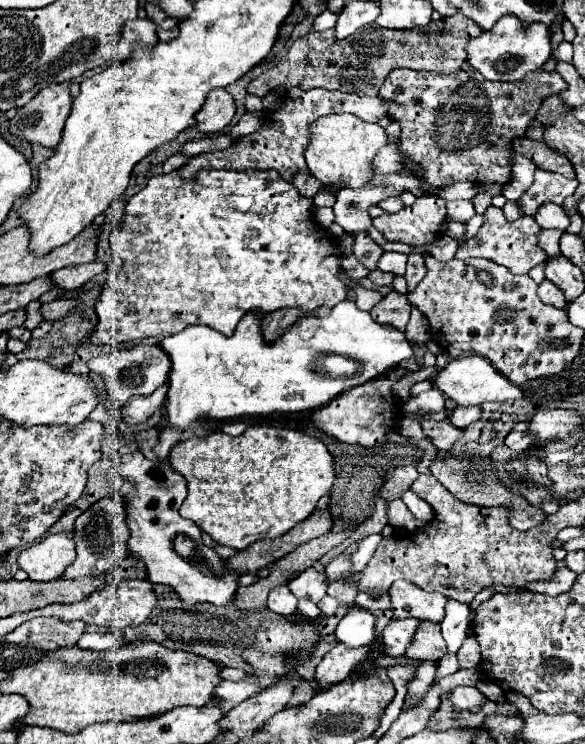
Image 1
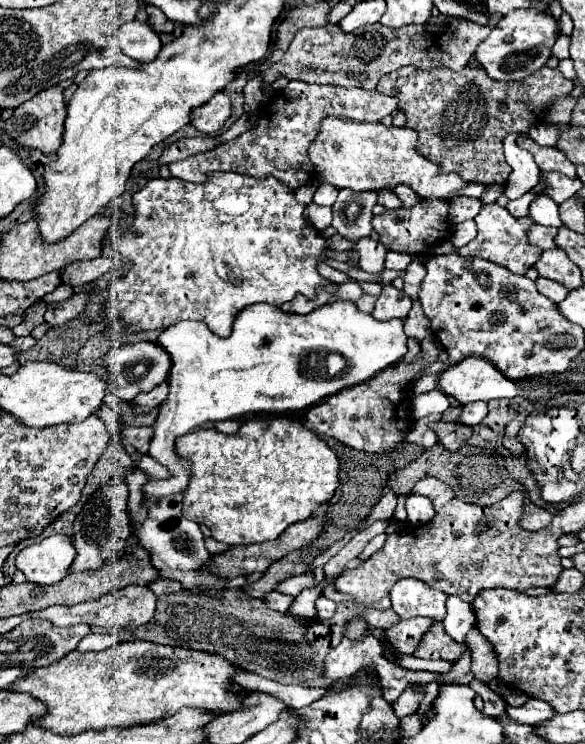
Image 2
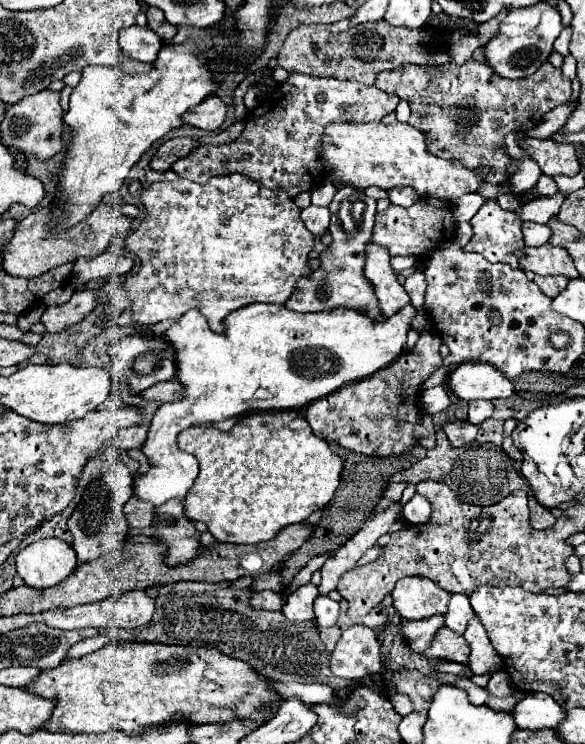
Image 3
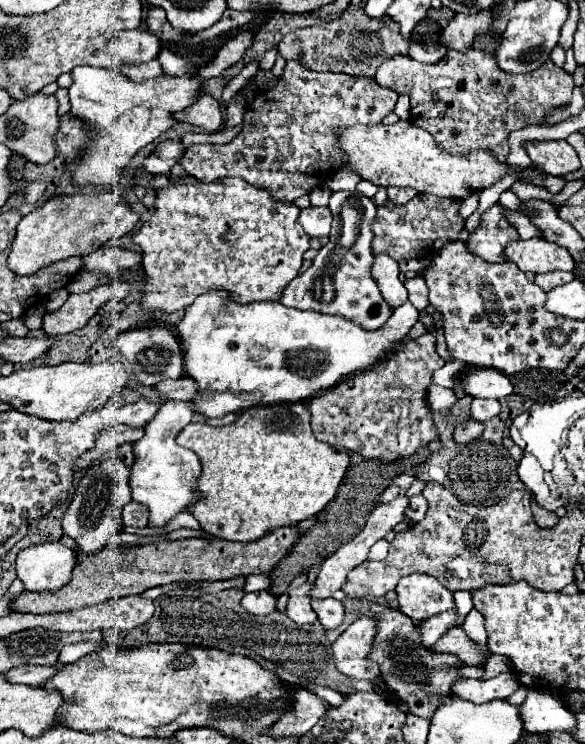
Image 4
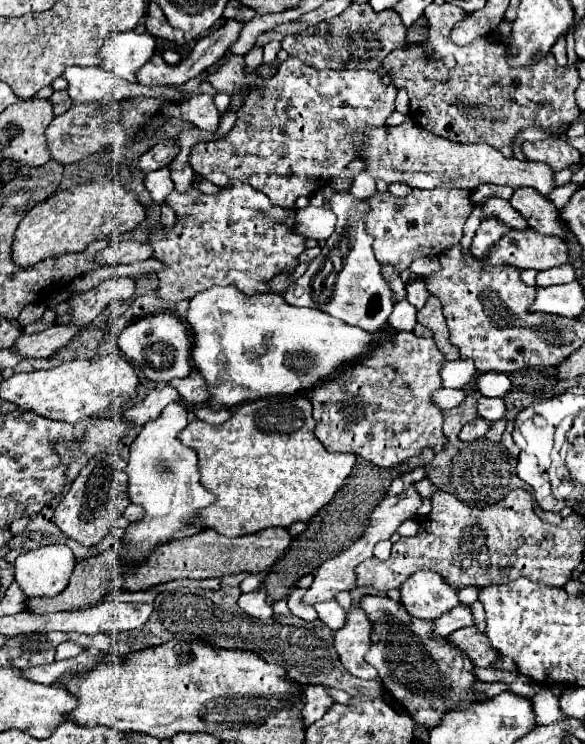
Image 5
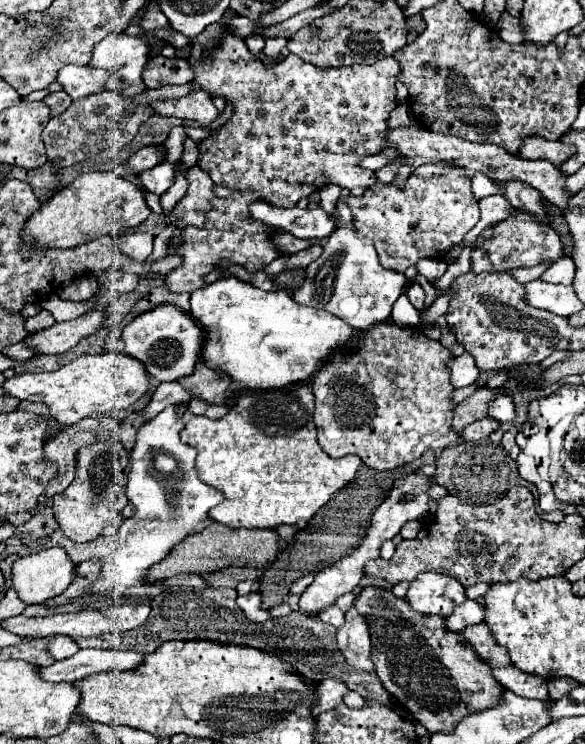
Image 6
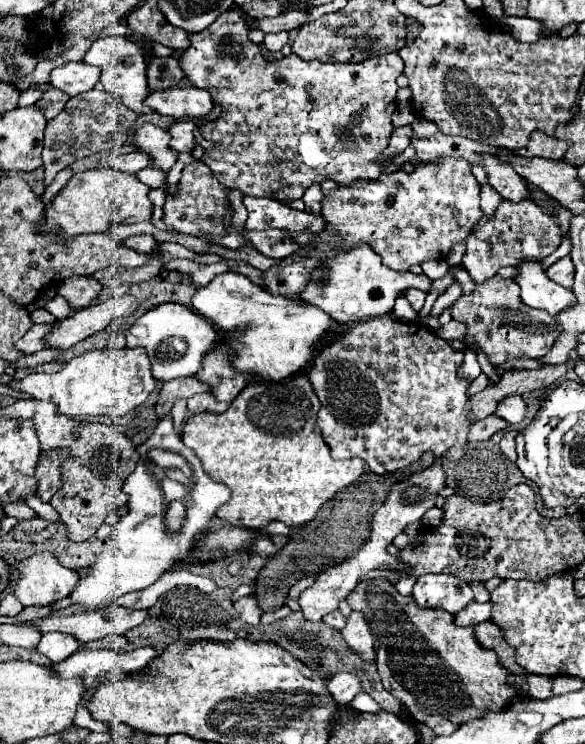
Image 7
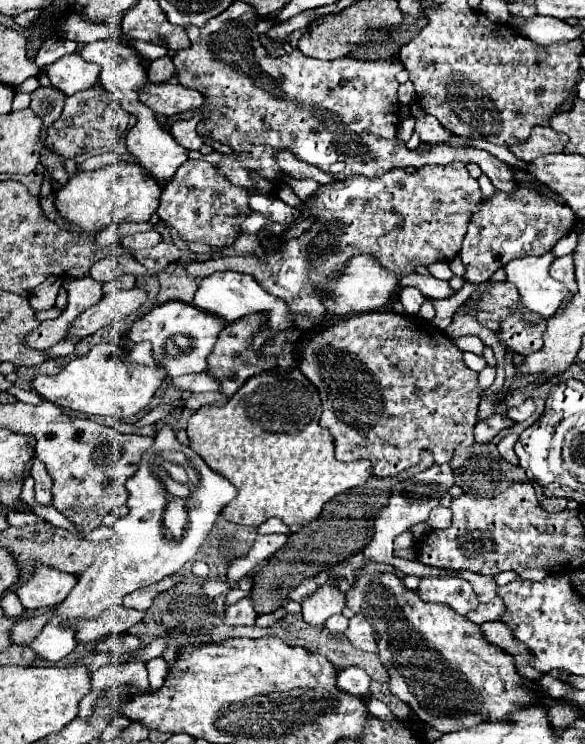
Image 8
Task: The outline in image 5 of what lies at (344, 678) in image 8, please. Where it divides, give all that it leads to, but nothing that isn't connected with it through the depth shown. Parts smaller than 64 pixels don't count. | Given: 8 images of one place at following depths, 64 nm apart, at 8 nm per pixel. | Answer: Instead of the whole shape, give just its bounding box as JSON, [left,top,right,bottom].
[302,686,332,728]

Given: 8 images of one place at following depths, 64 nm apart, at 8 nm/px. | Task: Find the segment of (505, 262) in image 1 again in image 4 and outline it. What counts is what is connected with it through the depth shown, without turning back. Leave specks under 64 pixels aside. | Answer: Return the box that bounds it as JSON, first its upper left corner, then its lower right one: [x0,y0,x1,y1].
[466,204,520,262]

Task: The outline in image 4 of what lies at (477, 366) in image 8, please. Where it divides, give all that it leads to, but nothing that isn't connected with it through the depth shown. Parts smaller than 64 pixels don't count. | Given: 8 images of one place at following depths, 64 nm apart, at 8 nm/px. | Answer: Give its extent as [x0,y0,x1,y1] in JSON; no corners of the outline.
[434,360,466,388]

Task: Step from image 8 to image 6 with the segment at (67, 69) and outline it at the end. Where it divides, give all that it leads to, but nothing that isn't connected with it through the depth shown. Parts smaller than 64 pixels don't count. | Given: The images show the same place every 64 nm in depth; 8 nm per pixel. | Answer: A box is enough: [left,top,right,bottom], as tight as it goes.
[58,64,108,100]

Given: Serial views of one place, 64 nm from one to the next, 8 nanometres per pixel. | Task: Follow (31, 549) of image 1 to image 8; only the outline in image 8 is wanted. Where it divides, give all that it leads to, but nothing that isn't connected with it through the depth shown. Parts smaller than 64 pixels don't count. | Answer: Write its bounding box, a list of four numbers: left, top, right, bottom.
[16,564,78,608]

